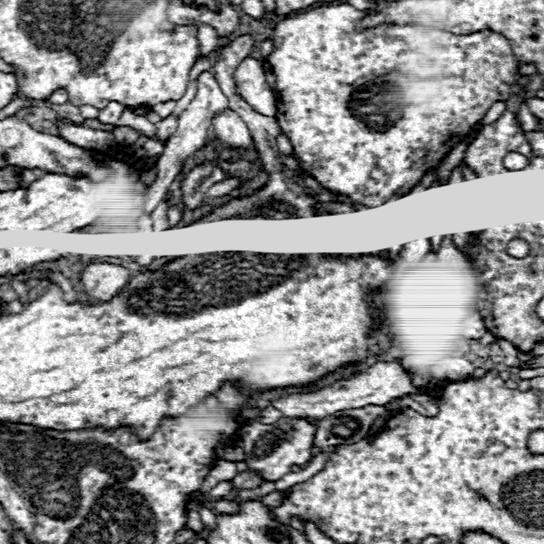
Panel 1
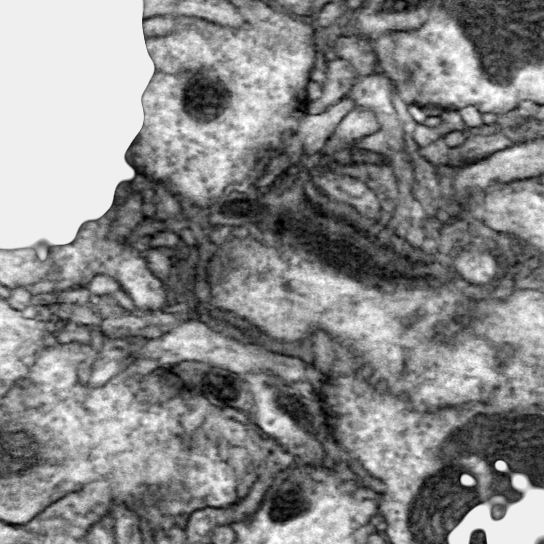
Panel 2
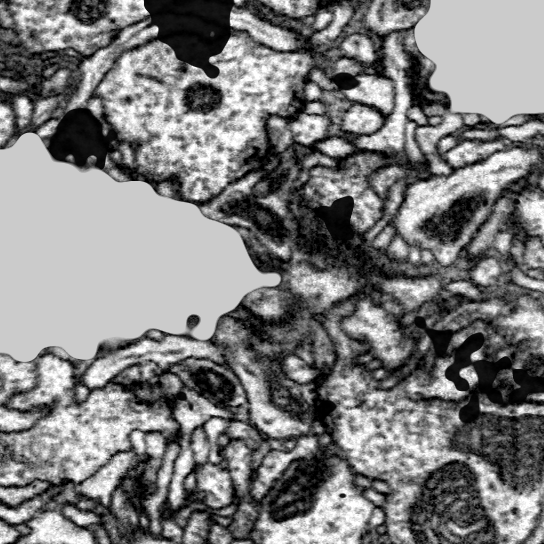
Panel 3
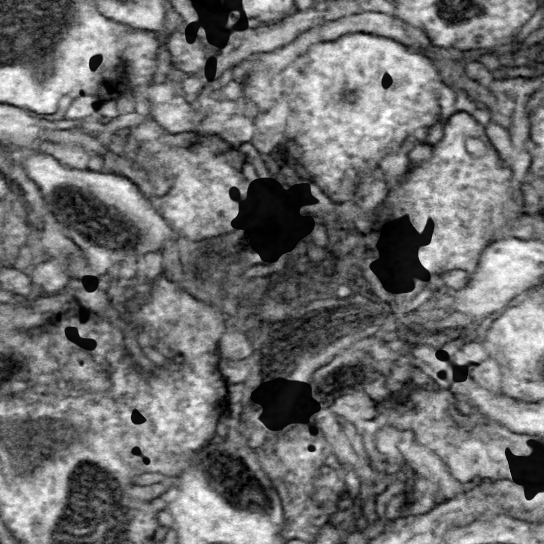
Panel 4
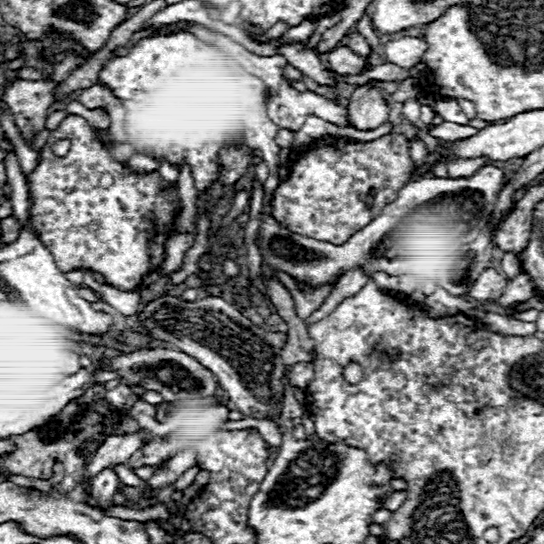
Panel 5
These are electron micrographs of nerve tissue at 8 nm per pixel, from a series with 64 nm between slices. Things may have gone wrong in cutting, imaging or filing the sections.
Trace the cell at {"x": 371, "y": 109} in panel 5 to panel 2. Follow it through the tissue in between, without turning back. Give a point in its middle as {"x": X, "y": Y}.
{"x": 357, "y": 124}

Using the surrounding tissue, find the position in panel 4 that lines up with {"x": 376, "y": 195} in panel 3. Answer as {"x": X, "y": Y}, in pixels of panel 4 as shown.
{"x": 167, "y": 195}

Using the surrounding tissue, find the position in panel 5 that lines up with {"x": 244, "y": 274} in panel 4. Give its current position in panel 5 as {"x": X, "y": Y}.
{"x": 289, "y": 278}

